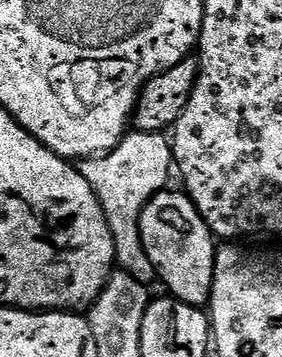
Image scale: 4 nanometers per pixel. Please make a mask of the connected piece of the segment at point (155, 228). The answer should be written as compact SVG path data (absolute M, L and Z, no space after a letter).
M165 188L148 201L140 213L140 231L146 256L156 269L156 277L172 298L187 305L204 308L212 297L217 243L212 229L202 220L187 193Z

